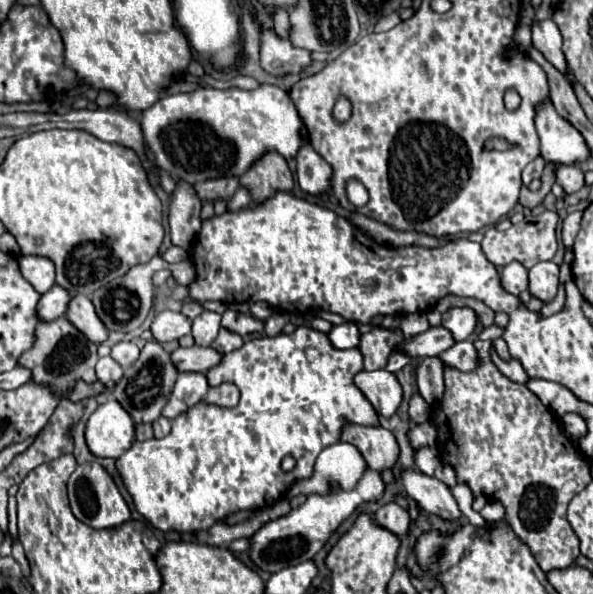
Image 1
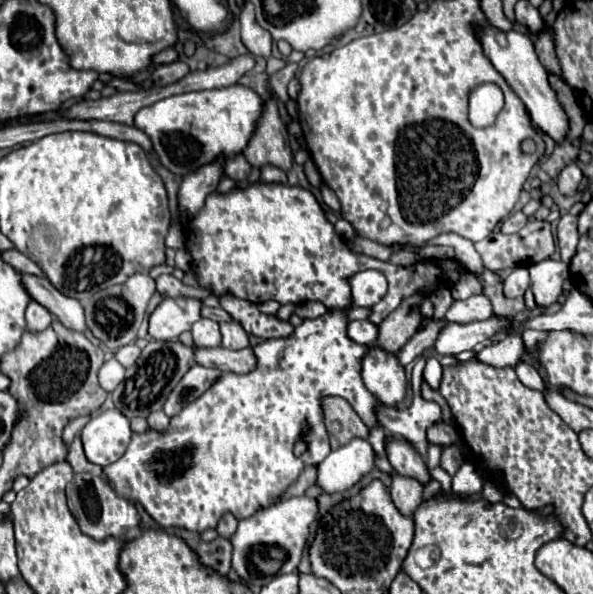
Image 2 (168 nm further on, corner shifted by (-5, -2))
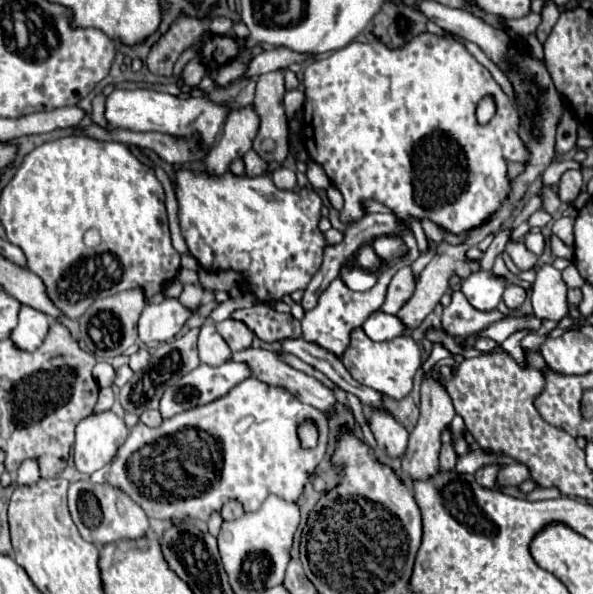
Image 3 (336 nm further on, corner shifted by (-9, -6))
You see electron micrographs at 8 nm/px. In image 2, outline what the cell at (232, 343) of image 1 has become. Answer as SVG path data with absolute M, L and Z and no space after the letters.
M238 321L220 323L220 333L222 333L222 347L226 347L226 349L248 347L248 333L242 329L242 325Z

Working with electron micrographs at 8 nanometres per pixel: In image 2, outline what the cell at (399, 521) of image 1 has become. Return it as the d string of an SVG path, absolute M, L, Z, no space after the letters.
M394 475L392 485L390 485L390 495L392 495L394 505L400 509L400 513L412 515L416 507L422 503L422 489L424 485L418 479Z

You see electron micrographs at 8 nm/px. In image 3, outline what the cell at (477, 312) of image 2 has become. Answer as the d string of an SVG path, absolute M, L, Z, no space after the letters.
M490 271L472 273L468 279L462 281L462 293L478 311L494 311L496 305L502 301L504 289L506 281Z

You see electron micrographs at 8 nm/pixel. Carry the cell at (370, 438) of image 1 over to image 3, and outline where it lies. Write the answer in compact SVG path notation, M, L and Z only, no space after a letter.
M248 347L248 349L244 349L244 351L234 353L234 355L232 355L232 361L246 363L246 365L250 367L252 377L256 377L256 379L260 379L260 381L264 381L264 383L268 383L268 385L272 385L272 387L276 385L276 387L284 387L284 389L288 389L288 391L290 391L292 395L296 395L302 403L312 405L312 407L324 411L326 415L332 415L332 413L334 413L334 407L336 407L336 395L334 395L334 391L330 391L328 387L324 387L324 385L322 385L320 381L316 381L314 377L308 377L306 373L292 369L290 365L286 365L284 361L280 361L276 353L266 351L266 349L254 349L254 347Z

